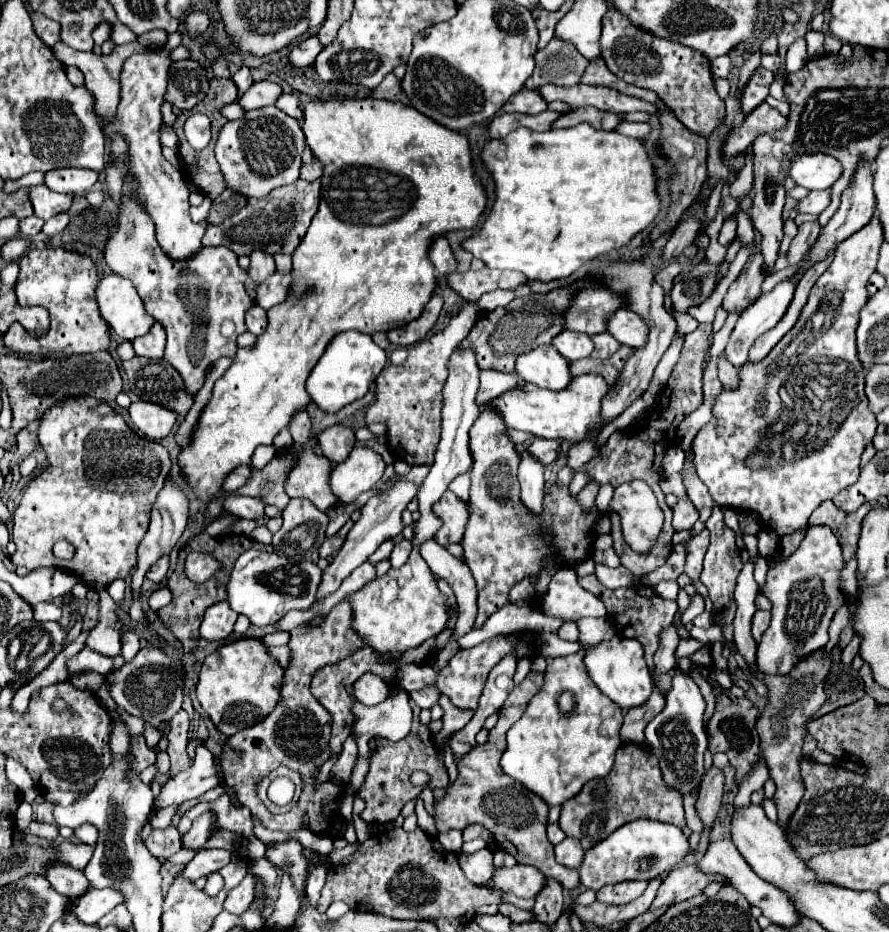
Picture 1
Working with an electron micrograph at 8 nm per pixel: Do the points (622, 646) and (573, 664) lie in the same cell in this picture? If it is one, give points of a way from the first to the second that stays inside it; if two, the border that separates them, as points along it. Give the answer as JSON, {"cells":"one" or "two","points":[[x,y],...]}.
{"cells":"two","points":[[617,632],[615,637],[612,637],[609,641],[604,641],[595,647],[589,648],[588,652],[585,652],[584,657],[589,678],[606,695]]}

